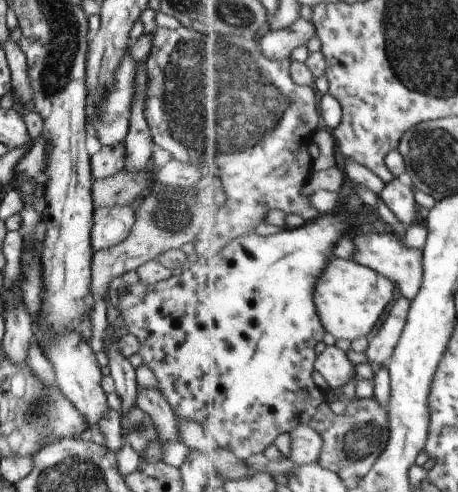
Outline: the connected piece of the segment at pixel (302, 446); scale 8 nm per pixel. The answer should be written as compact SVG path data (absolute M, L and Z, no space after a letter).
M303 424L291 433L292 461L298 465L317 463L325 449L325 439L311 425Z

